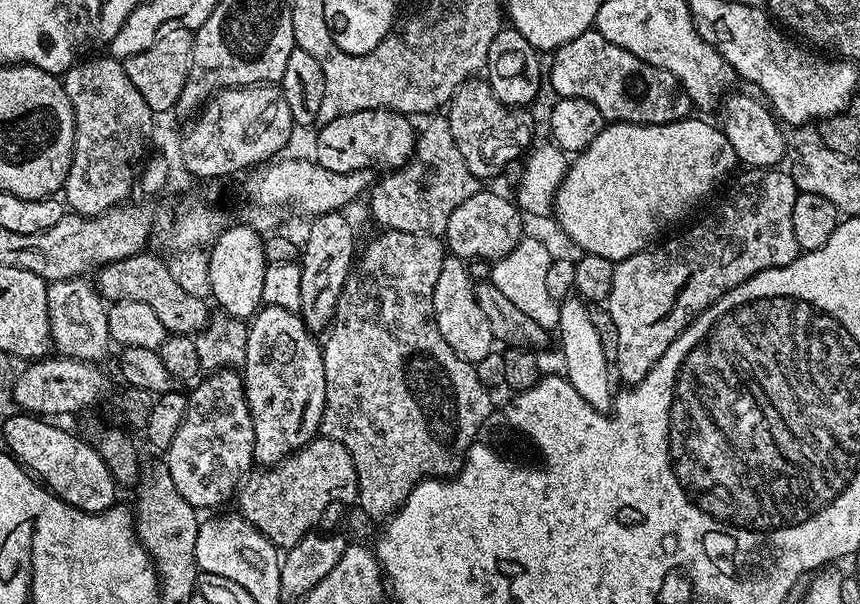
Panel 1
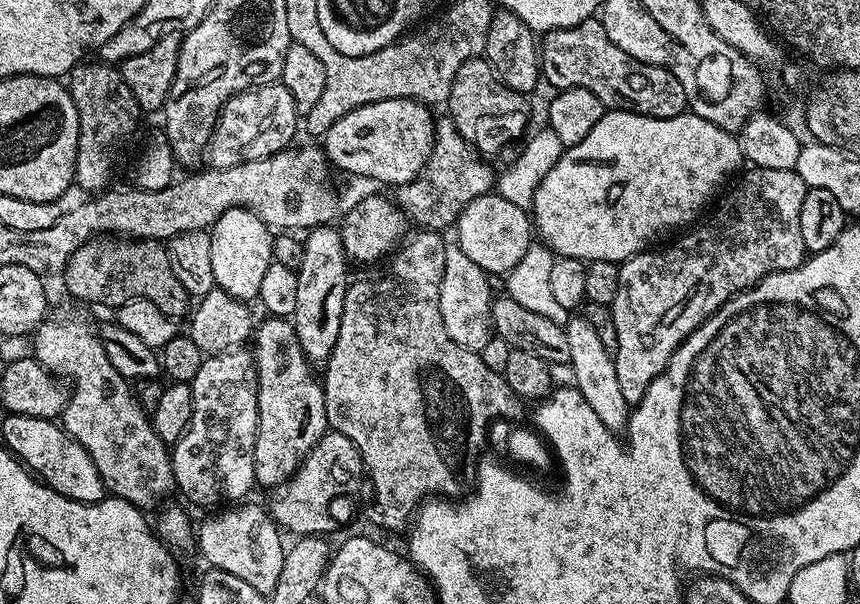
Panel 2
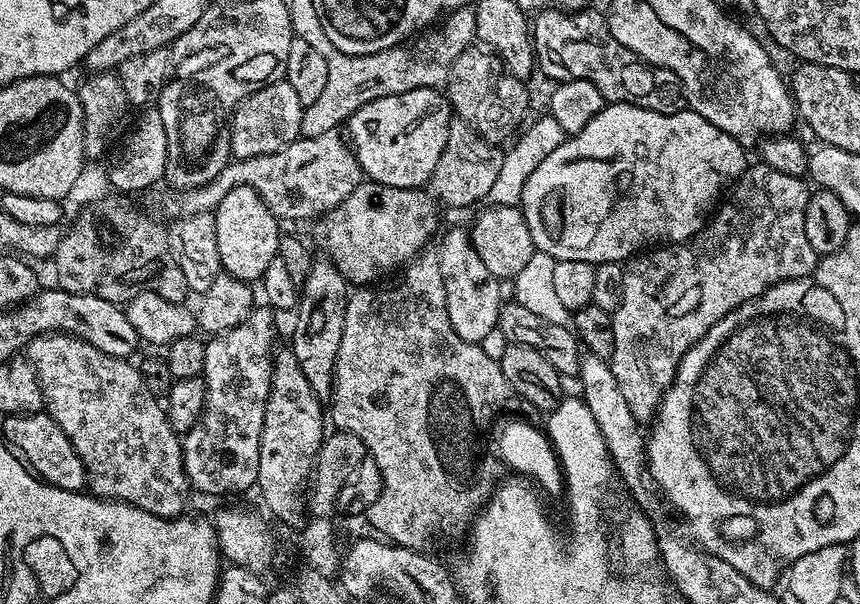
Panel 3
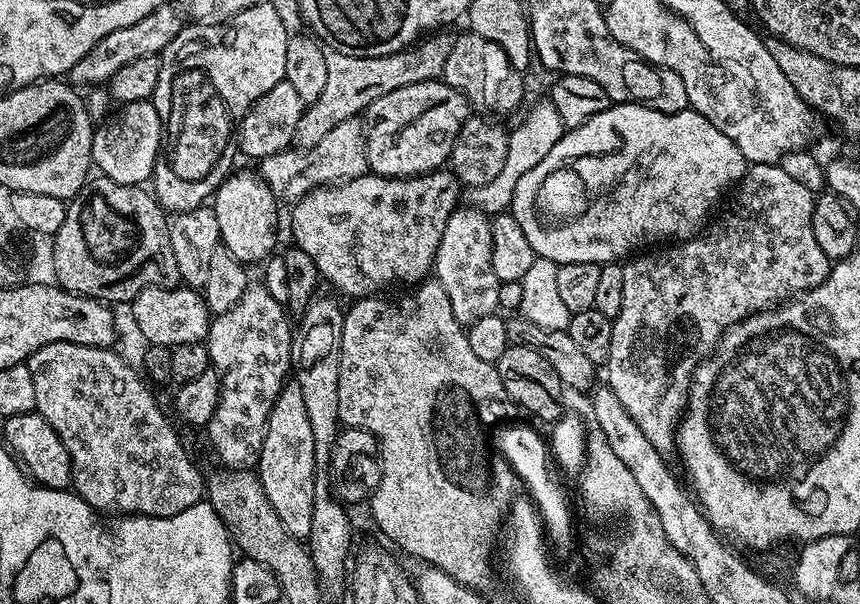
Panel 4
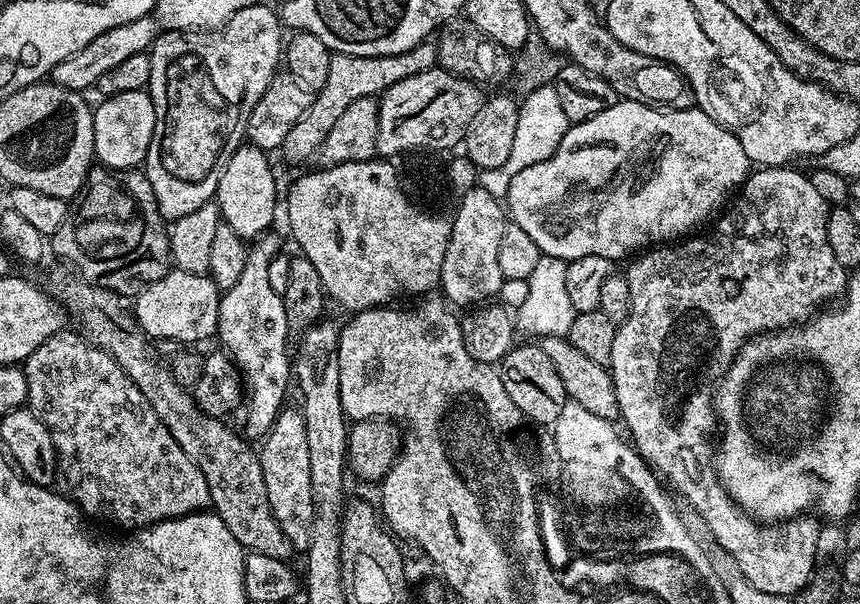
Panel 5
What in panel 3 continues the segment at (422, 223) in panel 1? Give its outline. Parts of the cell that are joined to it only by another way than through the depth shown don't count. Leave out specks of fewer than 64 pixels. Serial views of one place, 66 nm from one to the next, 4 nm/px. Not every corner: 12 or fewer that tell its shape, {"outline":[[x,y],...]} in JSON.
{"outline":[[453,119],[431,195],[448,208],[487,201],[504,161]]}

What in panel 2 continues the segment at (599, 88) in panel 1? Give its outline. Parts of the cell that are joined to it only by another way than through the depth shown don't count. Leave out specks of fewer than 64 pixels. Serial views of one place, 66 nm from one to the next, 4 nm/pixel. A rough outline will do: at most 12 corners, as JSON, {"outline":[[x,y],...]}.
{"outline":[[593,18],[547,33],[542,75],[605,109],[674,118],[670,70],[626,54]]}

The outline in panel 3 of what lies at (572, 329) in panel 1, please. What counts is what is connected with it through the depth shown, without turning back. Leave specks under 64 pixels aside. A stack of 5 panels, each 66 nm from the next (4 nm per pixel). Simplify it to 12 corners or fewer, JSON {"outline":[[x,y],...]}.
{"outline":[[580,357],[590,406],[615,471],[646,480],[646,436],[609,361]]}

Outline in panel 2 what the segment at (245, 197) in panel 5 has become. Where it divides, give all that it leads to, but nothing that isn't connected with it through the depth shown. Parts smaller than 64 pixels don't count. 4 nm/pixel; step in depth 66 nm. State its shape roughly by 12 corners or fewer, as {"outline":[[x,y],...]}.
{"outline":[[248,208],[210,229],[216,287],[259,297],[272,264],[273,229]]}

